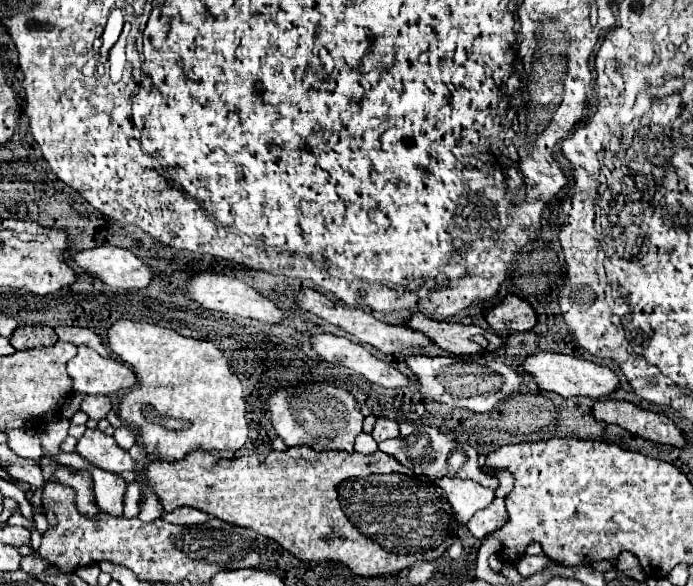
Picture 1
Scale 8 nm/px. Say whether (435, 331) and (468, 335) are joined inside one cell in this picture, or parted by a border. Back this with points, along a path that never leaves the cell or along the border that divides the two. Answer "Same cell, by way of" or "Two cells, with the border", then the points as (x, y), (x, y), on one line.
Same cell, by way of (451, 339)

